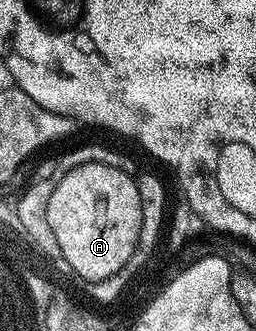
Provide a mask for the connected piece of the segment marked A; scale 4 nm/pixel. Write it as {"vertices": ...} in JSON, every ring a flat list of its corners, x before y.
{"vertices":[[85,165,85,169,77,169,61,181,61,189,49,201,49,225,61,241,61,249,65,249,63,259,70,264,73,277,82,277,88,283,105,280,131,259,143,219,143,213,137,213,138,200,129,180,117,169,105,169,105,165]]}

